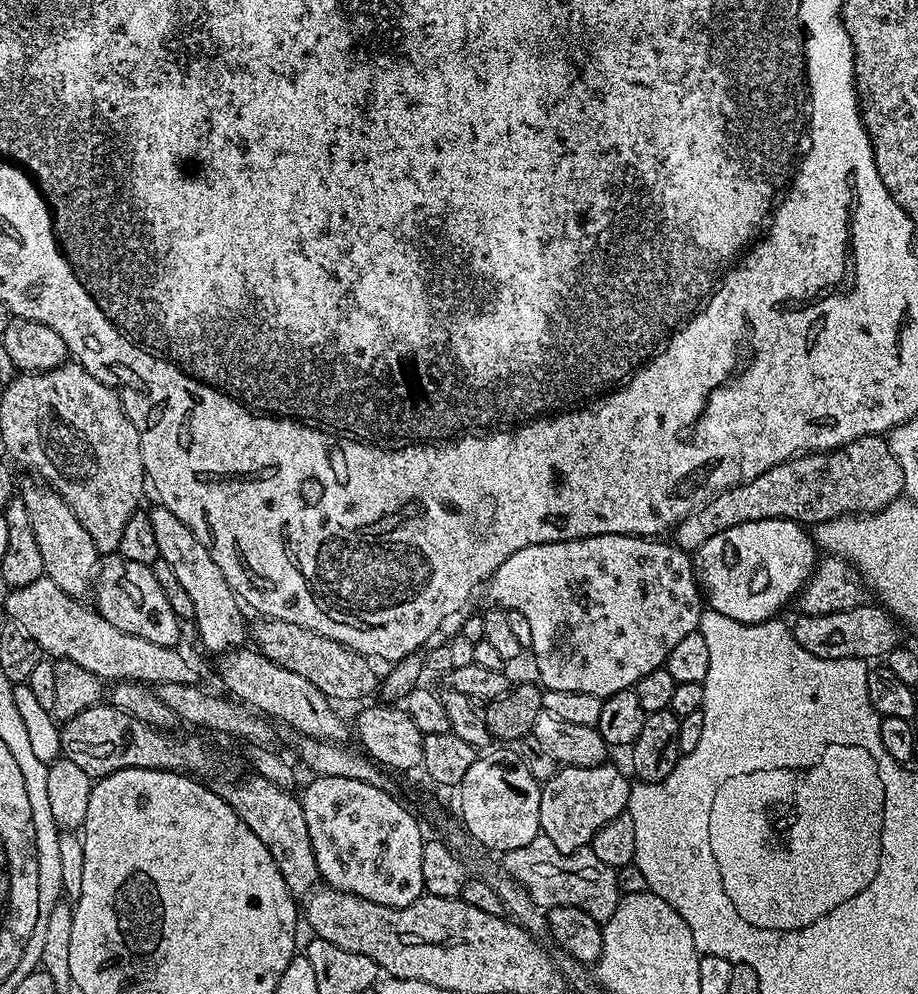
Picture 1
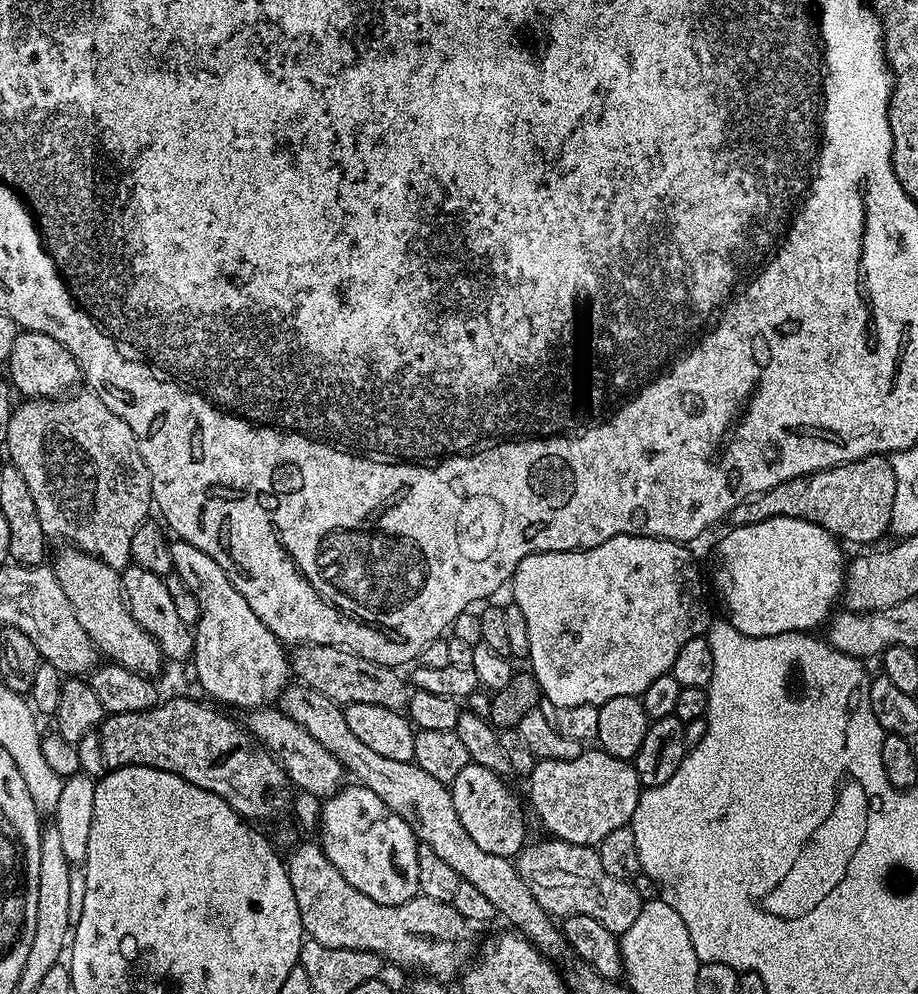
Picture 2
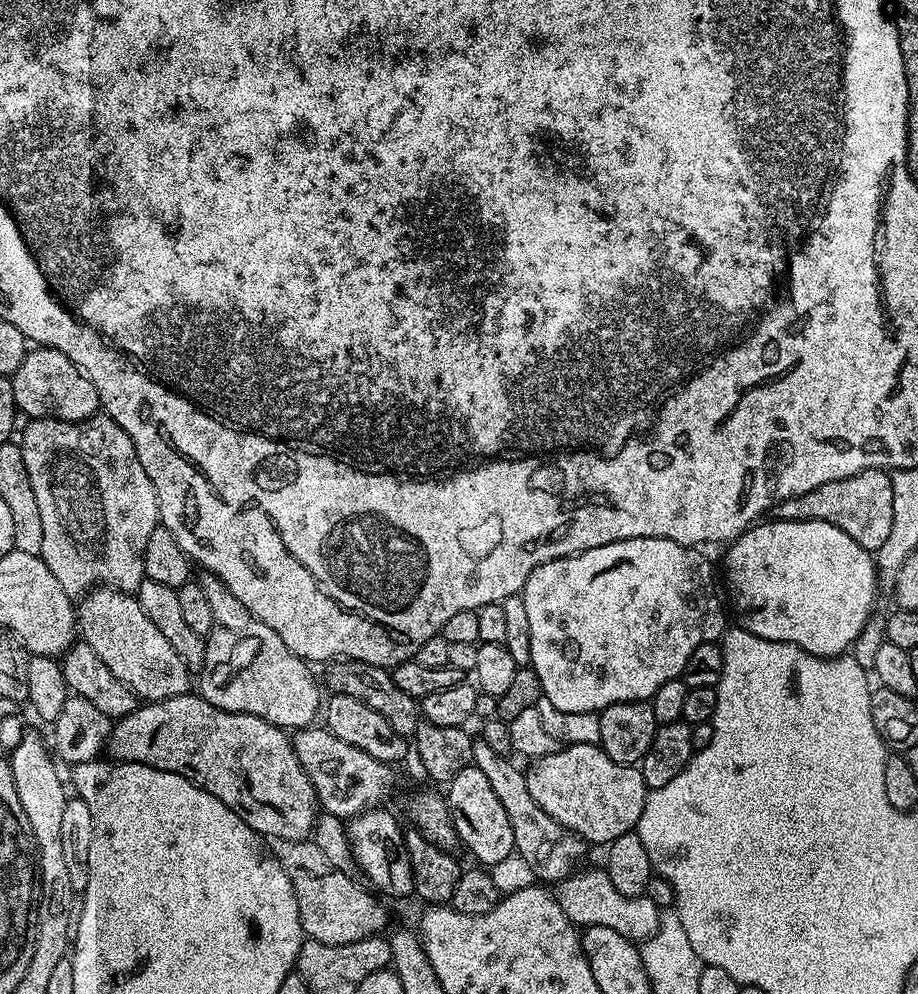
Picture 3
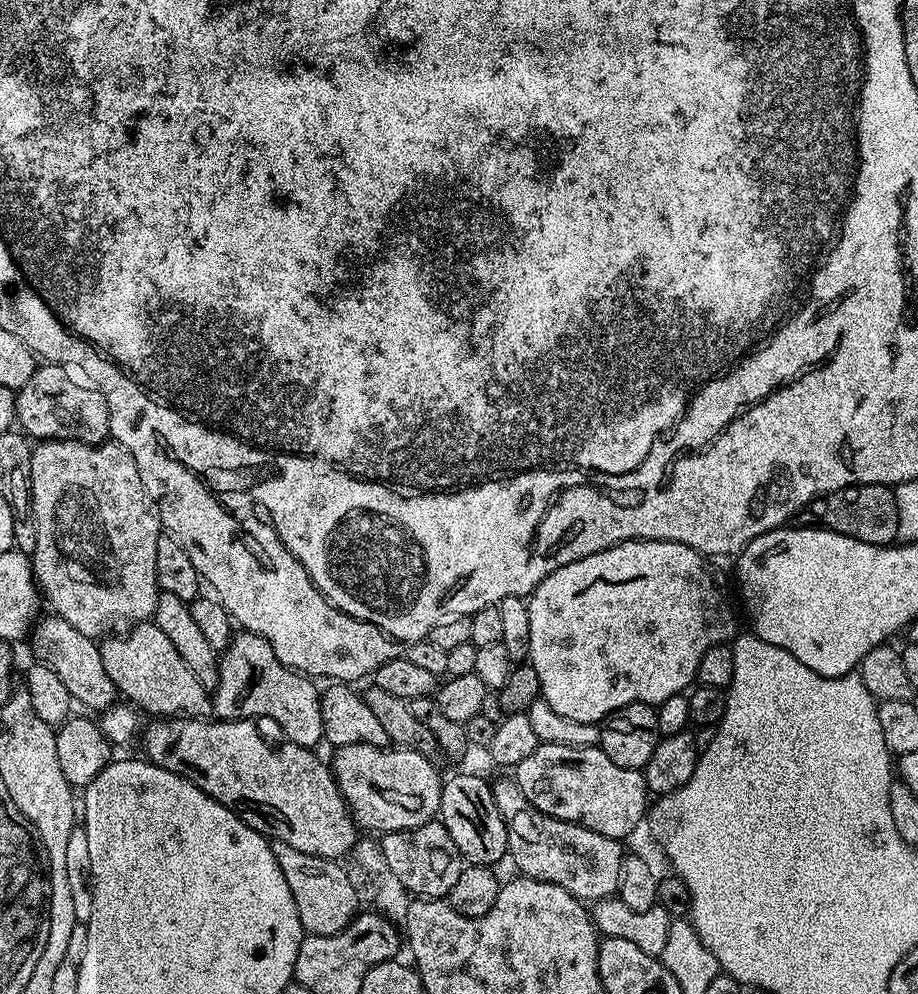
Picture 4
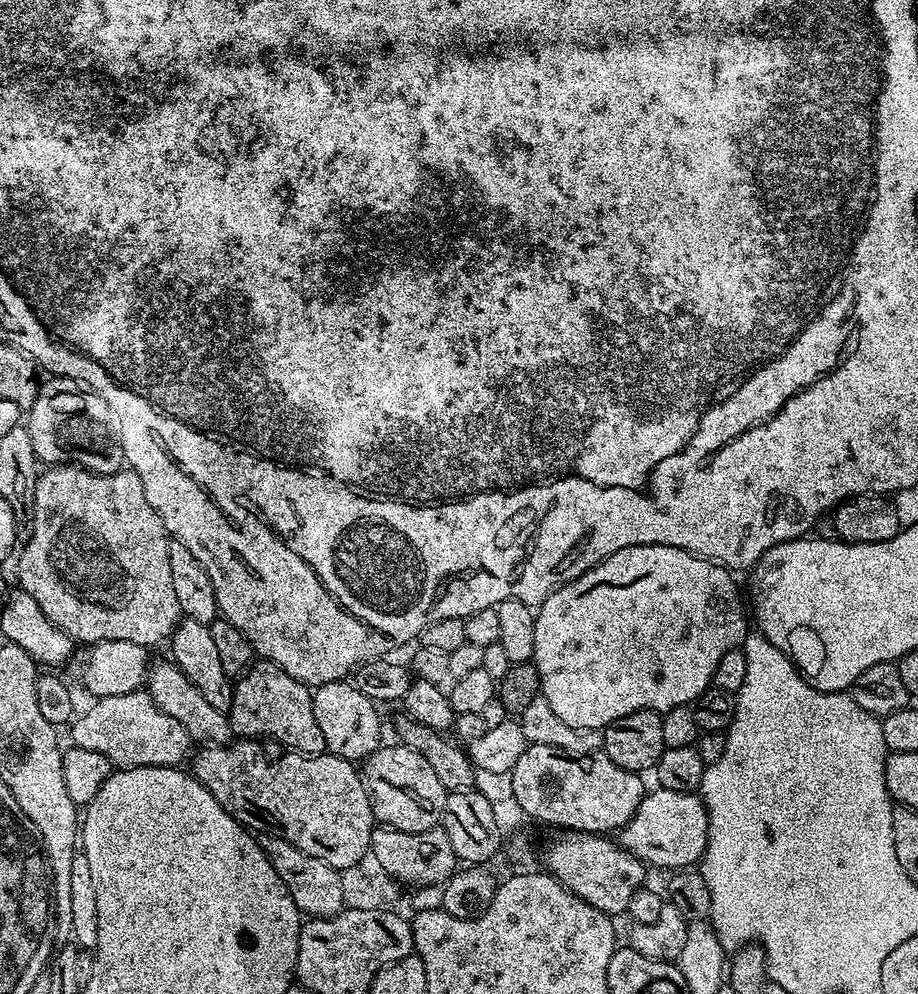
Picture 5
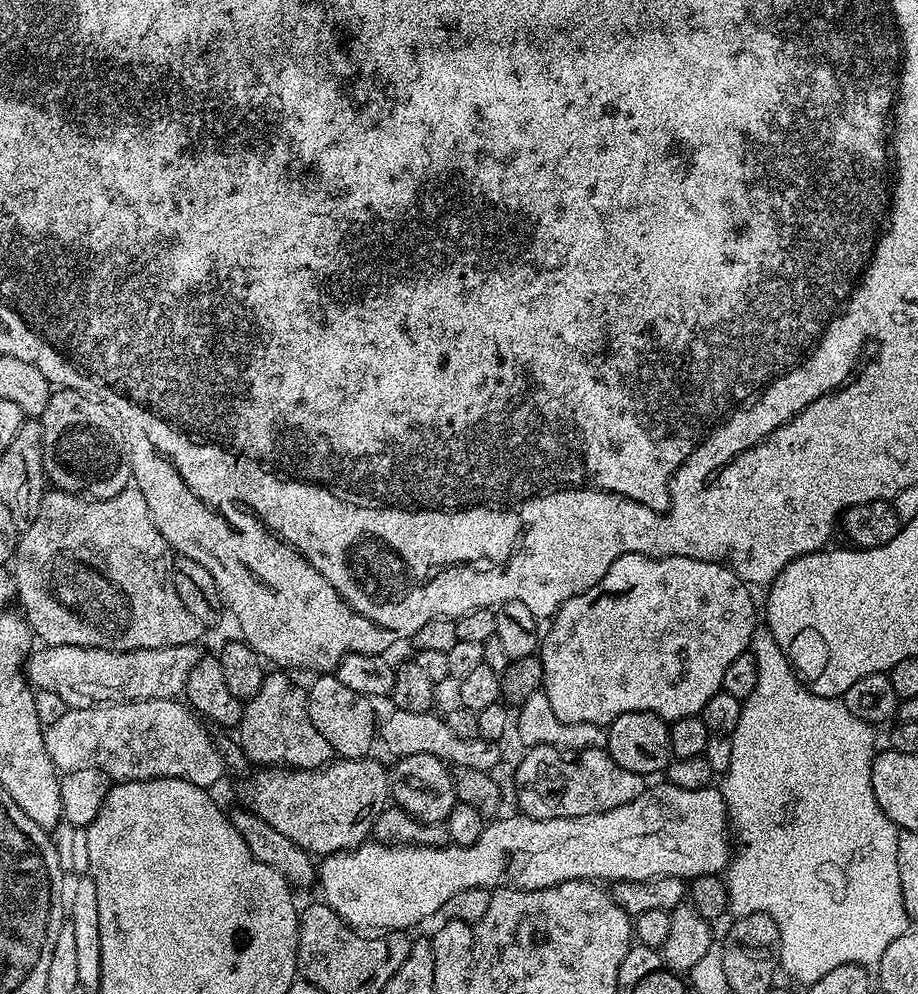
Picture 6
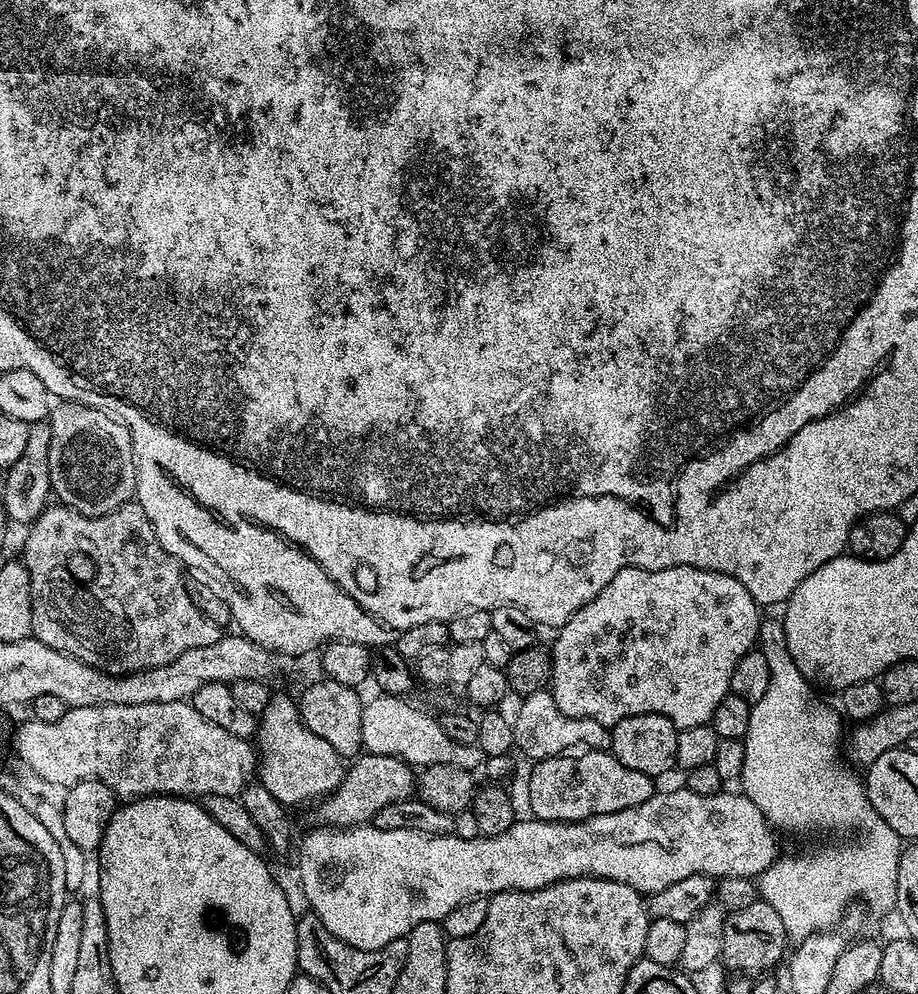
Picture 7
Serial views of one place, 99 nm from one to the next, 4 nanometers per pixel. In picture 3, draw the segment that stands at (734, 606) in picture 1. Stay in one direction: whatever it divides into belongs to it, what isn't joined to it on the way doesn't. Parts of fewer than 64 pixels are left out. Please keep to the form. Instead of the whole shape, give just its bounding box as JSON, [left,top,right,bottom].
[724,519,878,656]

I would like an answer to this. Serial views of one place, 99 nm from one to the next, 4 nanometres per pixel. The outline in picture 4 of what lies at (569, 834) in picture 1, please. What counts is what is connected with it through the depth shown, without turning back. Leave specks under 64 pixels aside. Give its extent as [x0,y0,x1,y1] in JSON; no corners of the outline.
[514,743,650,841]

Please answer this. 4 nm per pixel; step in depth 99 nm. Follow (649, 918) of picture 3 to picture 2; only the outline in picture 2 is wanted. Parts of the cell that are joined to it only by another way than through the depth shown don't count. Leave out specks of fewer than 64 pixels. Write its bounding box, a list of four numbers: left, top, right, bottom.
[518,838,642,934]

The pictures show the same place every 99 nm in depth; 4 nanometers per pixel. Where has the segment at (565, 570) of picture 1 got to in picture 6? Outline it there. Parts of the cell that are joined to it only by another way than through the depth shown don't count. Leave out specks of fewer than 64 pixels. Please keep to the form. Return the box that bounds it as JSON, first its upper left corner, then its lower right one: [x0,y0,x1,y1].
[538,554,758,726]

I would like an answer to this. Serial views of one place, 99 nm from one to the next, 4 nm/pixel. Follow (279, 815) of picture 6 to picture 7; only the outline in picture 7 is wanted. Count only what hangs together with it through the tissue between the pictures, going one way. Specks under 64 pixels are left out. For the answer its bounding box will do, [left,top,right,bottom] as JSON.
[319,754,414,828]

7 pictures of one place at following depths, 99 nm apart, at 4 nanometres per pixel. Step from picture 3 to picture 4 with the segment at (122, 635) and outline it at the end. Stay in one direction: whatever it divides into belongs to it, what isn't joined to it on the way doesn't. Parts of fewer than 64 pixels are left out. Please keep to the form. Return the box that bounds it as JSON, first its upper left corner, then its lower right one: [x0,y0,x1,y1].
[98,622,213,718]

